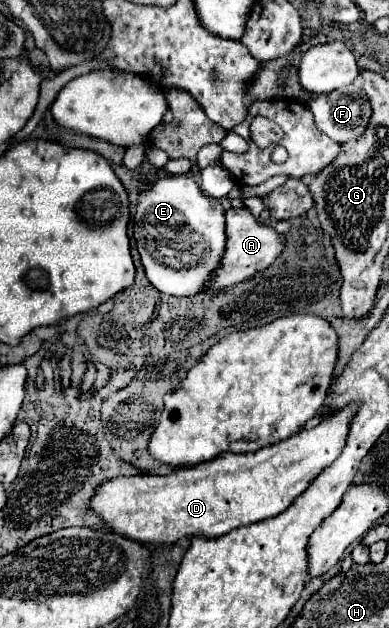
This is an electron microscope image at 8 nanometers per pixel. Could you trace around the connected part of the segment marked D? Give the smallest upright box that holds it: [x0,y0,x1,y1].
[90,403,358,545]

